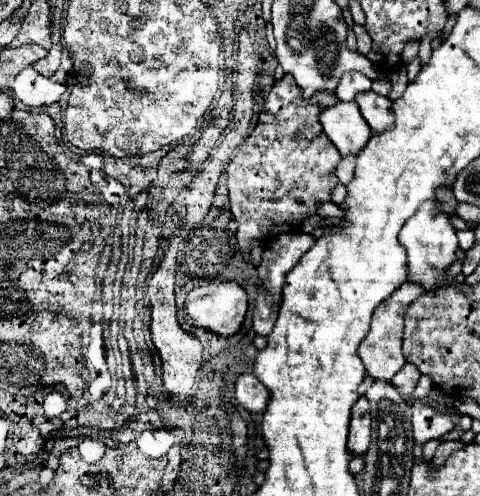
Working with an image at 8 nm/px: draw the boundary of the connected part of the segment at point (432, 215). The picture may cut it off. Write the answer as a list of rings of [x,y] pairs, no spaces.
[[[430,199],[430,201],[424,201],[418,213],[406,221],[406,225],[400,231],[400,243],[408,253],[408,281],[410,283],[424,285],[426,289],[434,289],[442,285],[442,279],[444,279],[442,271],[456,261],[458,237],[452,225],[454,217],[456,213],[446,213],[438,199]]]

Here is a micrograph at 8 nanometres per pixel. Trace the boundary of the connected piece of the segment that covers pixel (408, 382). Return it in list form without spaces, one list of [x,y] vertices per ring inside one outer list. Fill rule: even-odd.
[[[406,361],[406,365],[392,377],[392,383],[398,387],[402,395],[412,395],[418,379],[420,379],[420,371],[410,361]]]

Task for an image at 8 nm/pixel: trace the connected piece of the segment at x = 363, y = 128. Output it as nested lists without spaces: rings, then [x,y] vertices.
[[[338,103],[324,109],[320,113],[320,123],[342,157],[356,157],[372,137],[372,129],[356,103]]]

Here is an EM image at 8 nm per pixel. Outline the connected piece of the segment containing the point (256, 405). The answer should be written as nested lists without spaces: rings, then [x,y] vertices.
[[[244,373],[236,379],[236,401],[252,413],[262,413],[270,401],[270,391],[252,373]]]

